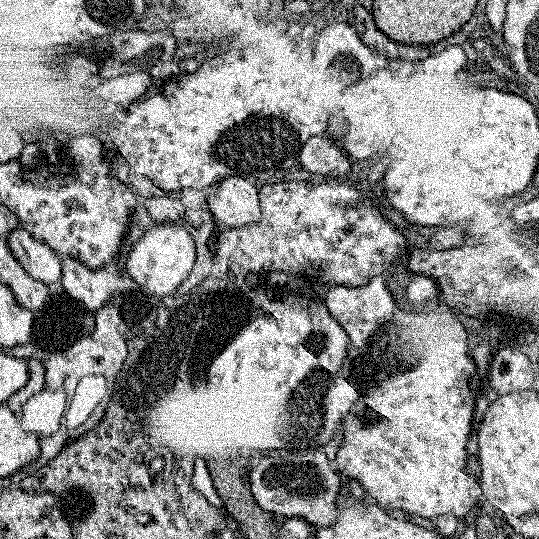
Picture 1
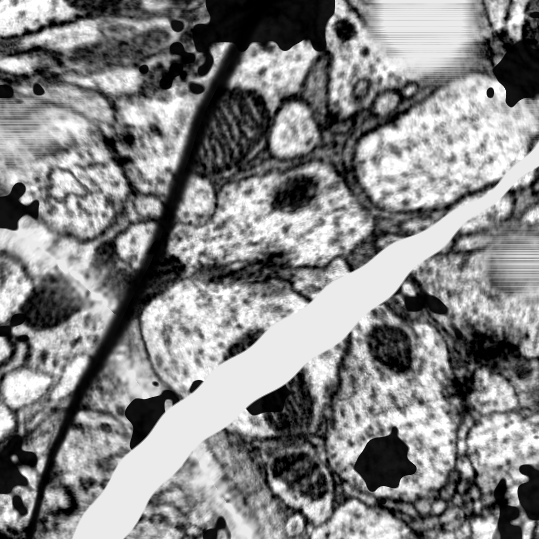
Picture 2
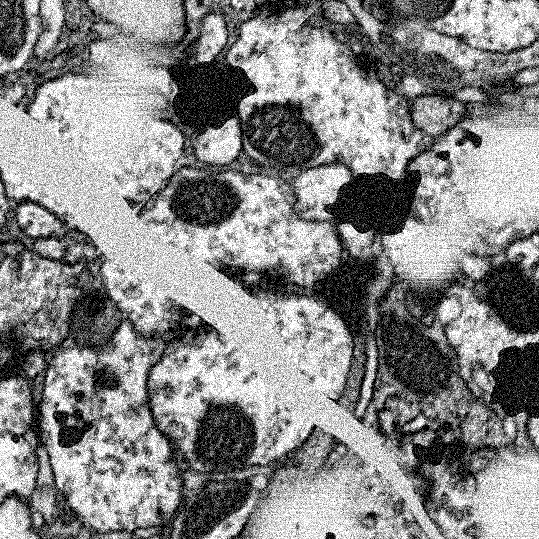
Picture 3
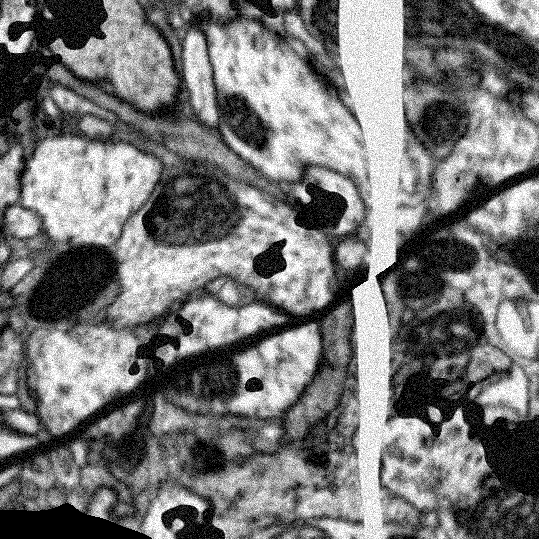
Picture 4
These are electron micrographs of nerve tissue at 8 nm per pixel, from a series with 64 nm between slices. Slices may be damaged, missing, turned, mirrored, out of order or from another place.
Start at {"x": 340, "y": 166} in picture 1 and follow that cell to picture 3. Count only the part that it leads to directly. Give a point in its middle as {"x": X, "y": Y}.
{"x": 218, "y": 139}

